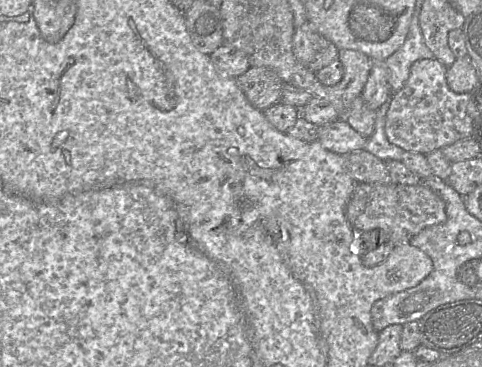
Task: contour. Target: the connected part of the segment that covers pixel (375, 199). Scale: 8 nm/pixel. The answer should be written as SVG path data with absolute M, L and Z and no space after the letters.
M356 183L347 203L345 216L353 229L368 231L381 229L392 245L410 244L412 237L423 229L445 223L446 205L443 199L424 184L388 185Z

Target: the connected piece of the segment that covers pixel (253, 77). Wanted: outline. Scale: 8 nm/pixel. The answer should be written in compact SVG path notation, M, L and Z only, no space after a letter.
M250 67L235 80L250 104L260 111L280 102L284 82L268 67Z

